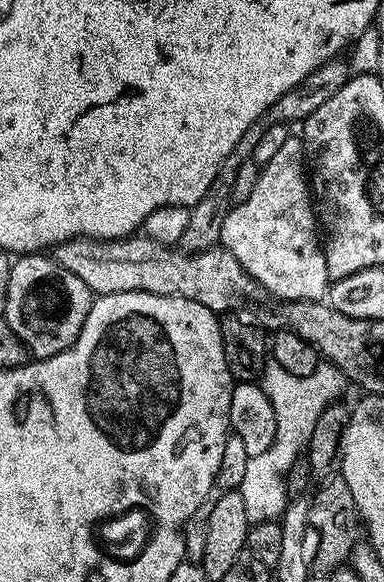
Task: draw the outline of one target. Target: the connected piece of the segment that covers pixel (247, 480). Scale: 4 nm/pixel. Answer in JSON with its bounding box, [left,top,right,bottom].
[239,360,346,523]

